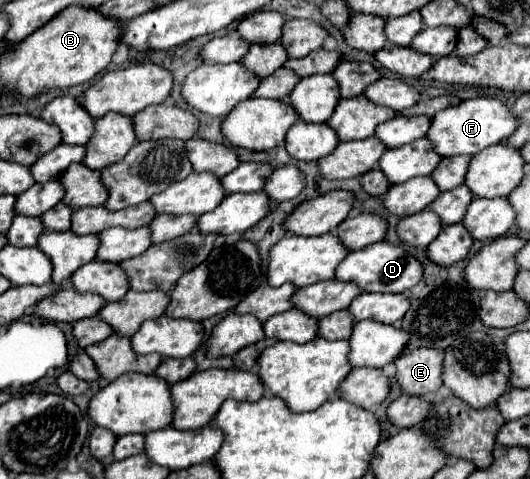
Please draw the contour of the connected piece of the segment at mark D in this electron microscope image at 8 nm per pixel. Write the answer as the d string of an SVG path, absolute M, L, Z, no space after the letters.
M382 240L362 250L350 252L350 256L338 266L336 278L356 282L364 292L406 292L422 280L422 272L422 262L416 256L408 254L404 248L396 244Z

